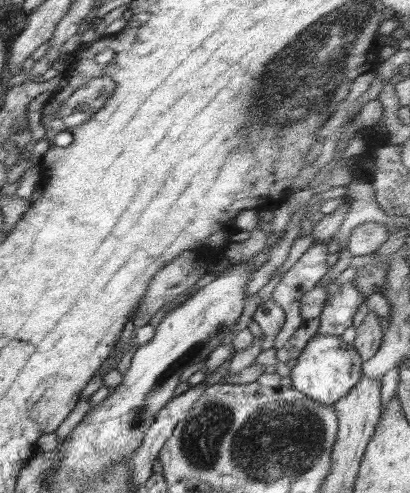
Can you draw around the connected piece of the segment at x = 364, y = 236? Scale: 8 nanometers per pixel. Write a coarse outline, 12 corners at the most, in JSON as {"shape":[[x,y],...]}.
{"shape":[[369,222],[352,229],[351,257],[371,255],[388,241],[384,225]]}

